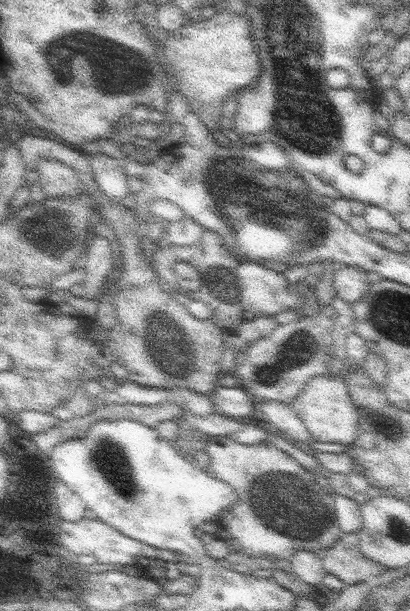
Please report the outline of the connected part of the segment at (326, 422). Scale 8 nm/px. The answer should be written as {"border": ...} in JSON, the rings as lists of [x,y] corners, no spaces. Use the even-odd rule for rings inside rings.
{"border":[[[323,373],[313,377],[311,381],[305,383],[305,387],[297,393],[293,399],[293,409],[297,415],[303,419],[305,427],[309,429],[309,435],[315,441],[321,443],[339,443],[343,447],[349,447],[359,435],[359,413],[355,403],[349,397],[349,391],[345,387],[345,375],[335,375],[335,373]]]}

